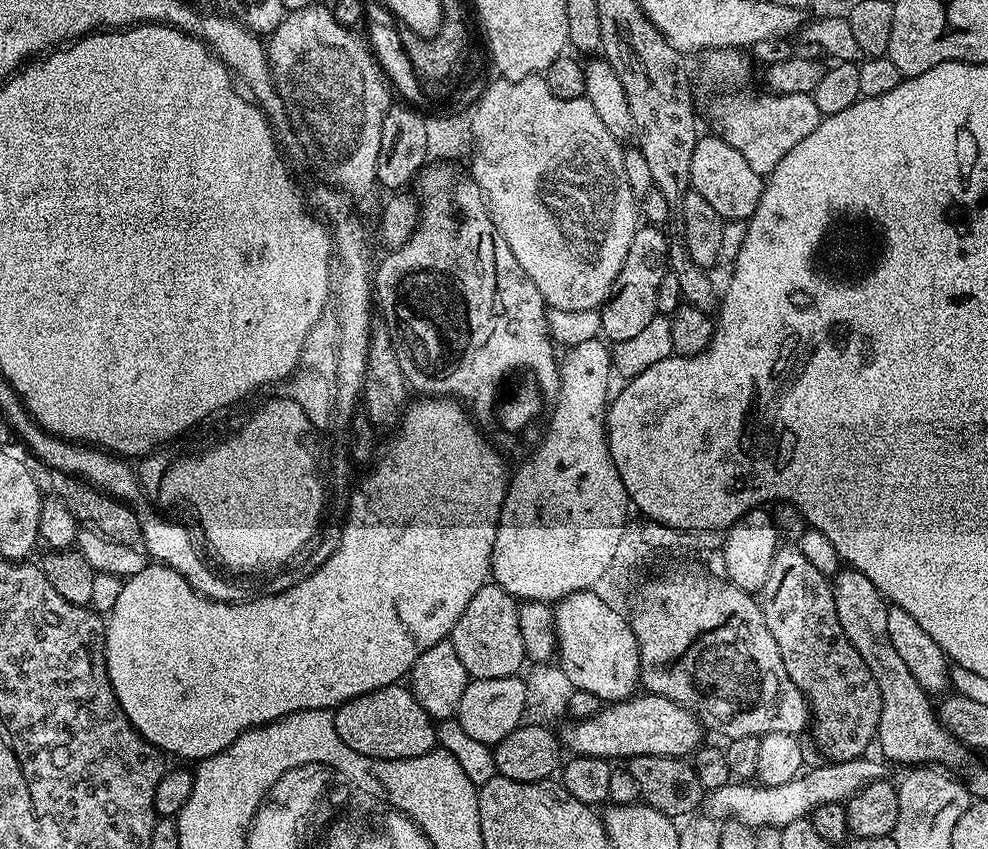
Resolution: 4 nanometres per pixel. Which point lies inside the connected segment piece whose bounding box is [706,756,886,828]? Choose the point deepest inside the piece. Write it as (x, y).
(756, 805)

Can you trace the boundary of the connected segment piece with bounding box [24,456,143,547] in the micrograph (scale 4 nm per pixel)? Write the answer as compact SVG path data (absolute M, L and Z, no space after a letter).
M30 456L24 460L26 470L29 471L30 478L34 481L41 495L57 495L66 506L70 507L70 512L74 514L79 523L98 528L108 539L115 540L122 545L139 547L143 541L141 534L141 517L134 514L135 509L127 503L110 497L96 489L84 480L76 476L67 475L65 472L55 471L47 468L39 459Z

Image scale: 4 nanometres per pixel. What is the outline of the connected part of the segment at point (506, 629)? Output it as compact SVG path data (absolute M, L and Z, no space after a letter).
M494 582L483 584L478 594L470 598L450 637L454 651L462 661L462 666L466 666L469 677L478 680L506 678L517 675L521 671L519 668L526 664L522 629L518 627L517 607L516 597Z

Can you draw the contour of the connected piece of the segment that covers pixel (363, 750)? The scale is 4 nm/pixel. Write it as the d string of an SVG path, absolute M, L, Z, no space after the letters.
M399 683L379 688L370 694L362 694L353 700L347 700L335 709L334 726L338 730L338 738L342 738L342 742L346 742L346 746L350 746L350 750L358 750L358 754L366 754L366 758L375 760L418 758L437 747L437 725L428 712L422 710L422 706L414 698L411 687L401 686Z

